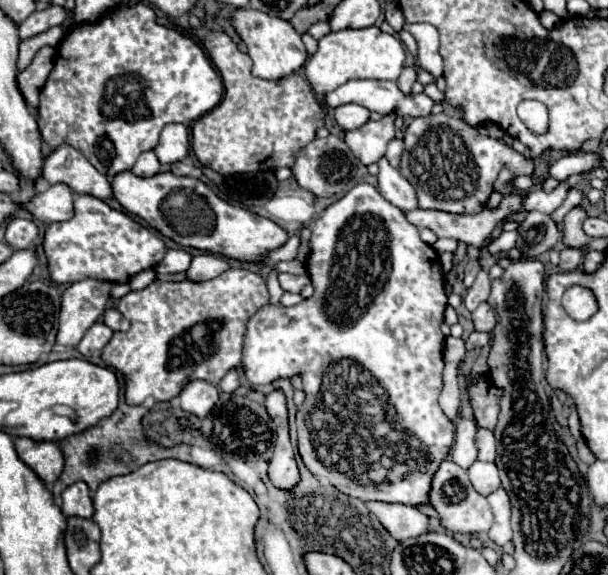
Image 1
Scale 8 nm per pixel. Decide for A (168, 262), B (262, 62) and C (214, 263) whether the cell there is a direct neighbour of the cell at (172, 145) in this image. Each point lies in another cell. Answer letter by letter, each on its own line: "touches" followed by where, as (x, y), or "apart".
A: apart
B: apart
C: apart

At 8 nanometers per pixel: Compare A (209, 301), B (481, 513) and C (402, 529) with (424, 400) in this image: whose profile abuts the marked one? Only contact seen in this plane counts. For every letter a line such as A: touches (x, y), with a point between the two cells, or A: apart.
A: touches (246, 330)
B: touches (432, 482)
C: touches (393, 502)

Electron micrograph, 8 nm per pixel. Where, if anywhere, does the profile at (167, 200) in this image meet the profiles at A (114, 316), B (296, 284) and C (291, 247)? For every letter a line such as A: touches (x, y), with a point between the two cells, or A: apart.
A: apart
B: apart
C: touches (276, 248)

